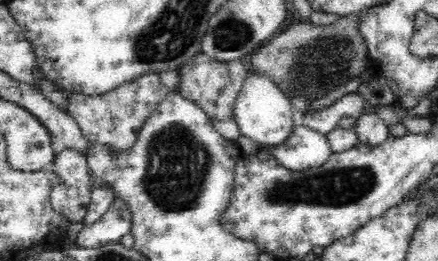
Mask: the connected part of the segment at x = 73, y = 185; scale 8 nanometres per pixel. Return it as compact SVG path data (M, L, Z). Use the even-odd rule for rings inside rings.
M64 149L56 154L50 167L58 175L59 183L51 192L53 209L72 223L83 222L88 214L94 182L94 171L84 153Z

